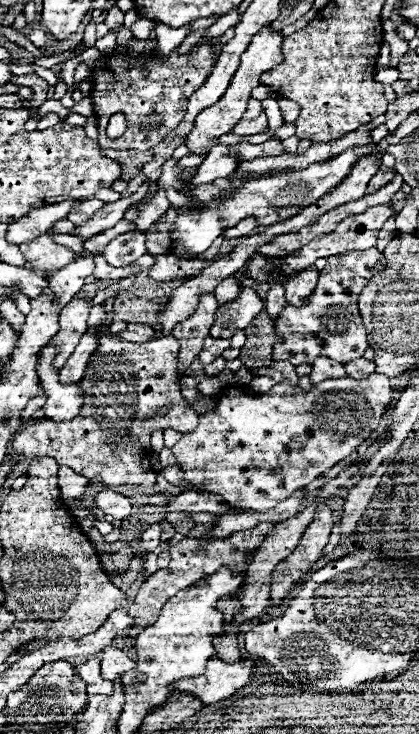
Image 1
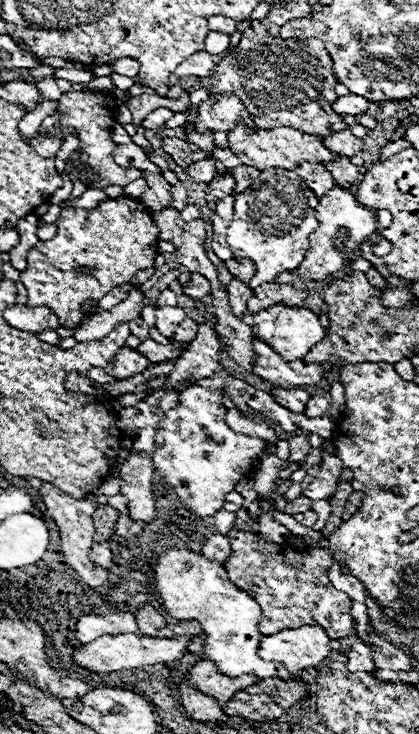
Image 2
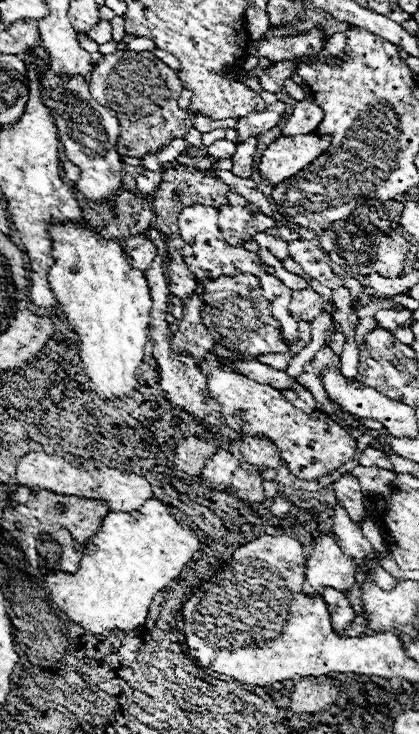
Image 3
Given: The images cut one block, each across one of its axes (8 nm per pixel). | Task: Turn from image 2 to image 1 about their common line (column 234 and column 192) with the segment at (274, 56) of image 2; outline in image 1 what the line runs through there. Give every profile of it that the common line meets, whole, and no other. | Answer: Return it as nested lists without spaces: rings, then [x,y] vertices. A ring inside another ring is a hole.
[[[202,40],[186,54],[178,54],[178,48],[174,48],[168,58],[160,58],[156,52],[104,54],[92,70],[92,106],[98,118],[100,146],[144,152],[160,144],[160,140],[166,138],[166,134],[170,134],[170,130],[174,130],[174,126],[178,126],[182,120],[190,94],[194,94],[194,90],[206,82],[214,62],[214,44],[208,40]],[[118,112],[126,116],[128,128],[120,138],[112,140],[106,136],[106,126],[108,120]]]

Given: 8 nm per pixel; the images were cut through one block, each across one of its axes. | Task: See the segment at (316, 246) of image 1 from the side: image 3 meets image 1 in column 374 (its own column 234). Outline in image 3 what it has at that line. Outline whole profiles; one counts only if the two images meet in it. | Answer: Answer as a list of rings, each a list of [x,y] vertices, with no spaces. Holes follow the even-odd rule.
[[[222,206],[218,210],[218,224],[228,244],[248,242],[256,232],[266,232],[276,226],[276,222],[256,206]]]

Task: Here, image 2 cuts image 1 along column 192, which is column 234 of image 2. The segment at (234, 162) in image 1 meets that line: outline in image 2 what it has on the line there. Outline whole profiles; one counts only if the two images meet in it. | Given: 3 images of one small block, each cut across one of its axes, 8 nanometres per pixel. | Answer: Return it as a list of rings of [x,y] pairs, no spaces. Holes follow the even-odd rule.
[[[228,172],[226,176],[216,176],[216,182],[210,182],[208,188],[206,188],[206,200],[212,202],[212,200],[222,200],[224,196],[232,194],[234,190],[234,176]]]

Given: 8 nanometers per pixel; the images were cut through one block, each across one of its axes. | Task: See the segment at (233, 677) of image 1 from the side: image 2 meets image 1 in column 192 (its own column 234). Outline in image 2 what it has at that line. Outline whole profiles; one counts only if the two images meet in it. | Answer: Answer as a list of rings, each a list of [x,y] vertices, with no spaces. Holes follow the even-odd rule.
[[[200,660],[198,664],[194,664],[188,680],[196,690],[214,696],[218,702],[228,702],[238,690],[258,684],[258,678],[254,674],[244,674],[236,678],[220,674],[218,666],[210,660]]]

